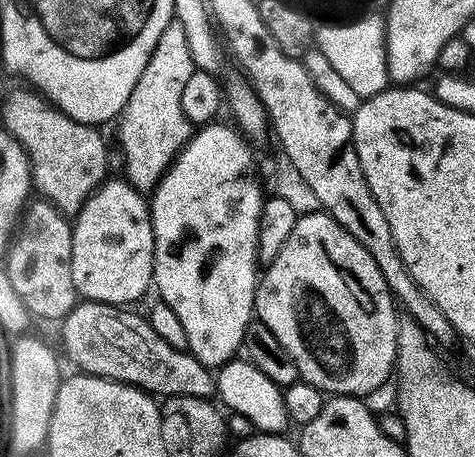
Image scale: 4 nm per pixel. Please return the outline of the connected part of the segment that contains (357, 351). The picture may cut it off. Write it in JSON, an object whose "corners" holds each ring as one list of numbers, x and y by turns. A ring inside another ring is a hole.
{"corners":[[316,210,317,212,309,212,298,215,295,222,295,230,291,230,291,238,287,238,287,242,283,242,283,250,279,250,279,254,274,260,268,261,269,268,260,273,257,282,257,293,255,294,255,316,260,323,267,326,267,330,271,330,271,334,275,334,275,338,279,338,279,343,287,349,287,354,291,354,292,360,297,367,298,377,302,381,309,383,313,387,317,387,324,394,332,394,334,396,355,396,358,398,369,398,376,388,381,388,385,383,390,383,391,377,395,372,397,363,397,321,399,319,399,308,395,303,394,296,389,292,387,282,383,282,383,278,375,274,375,258,371,258,371,254,367,254,367,250,358,242,350,232,346,232,345,227,338,222,334,216,330,216,324,210]]}

